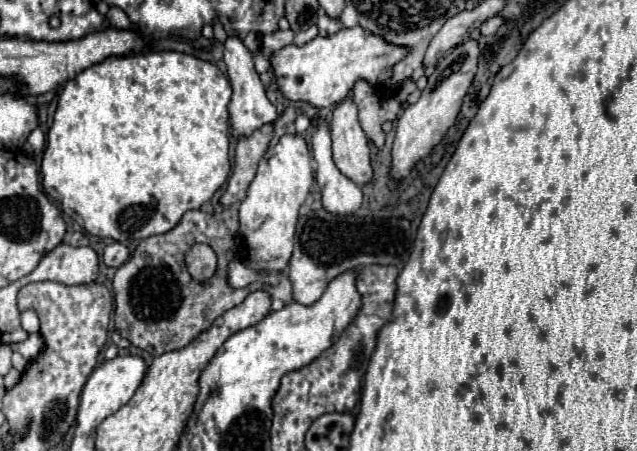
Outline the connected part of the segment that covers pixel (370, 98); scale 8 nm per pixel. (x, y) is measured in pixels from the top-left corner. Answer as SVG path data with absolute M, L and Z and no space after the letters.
M360 80L356 82L354 90L352 90L352 100L358 106L358 116L360 116L360 124L362 130L366 132L366 136L378 146L384 146L386 134L382 130L382 124L386 120L394 120L400 112L400 102L396 98L390 100L382 100L376 90L366 82Z

